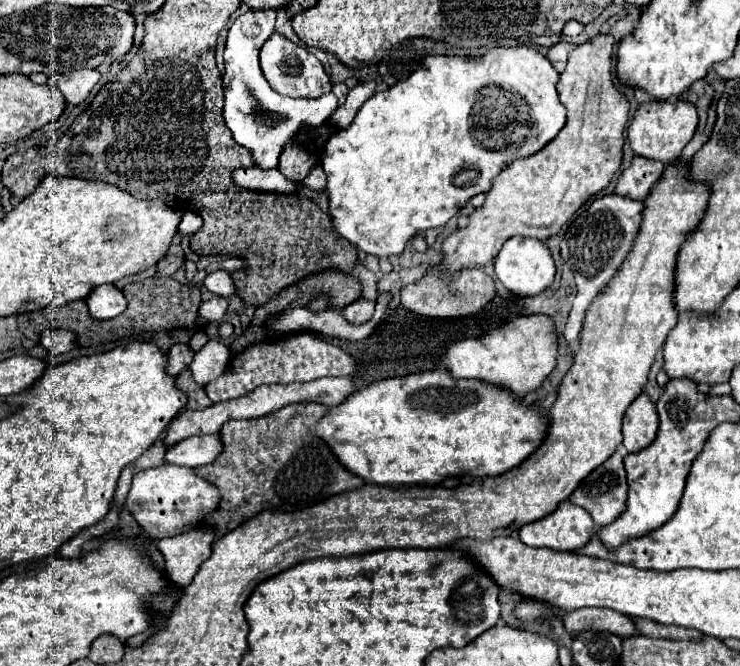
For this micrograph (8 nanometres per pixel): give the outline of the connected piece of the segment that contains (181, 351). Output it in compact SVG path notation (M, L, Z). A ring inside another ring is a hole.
M173 344L167 352L167 364L165 364L165 374L175 378L179 376L183 370L189 368L191 360L193 360L193 352L187 352L187 344Z

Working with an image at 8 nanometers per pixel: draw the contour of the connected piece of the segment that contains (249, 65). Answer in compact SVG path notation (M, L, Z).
M249 10L239 16L227 34L225 42L225 74L223 74L223 92L225 106L223 118L227 128L231 130L235 142L253 150L255 164L263 170L277 168L283 146L289 138L293 138L303 124L321 126L329 120L333 110L337 108L337 98L333 92L323 94L319 98L289 98L277 94L265 80L259 66L259 50L263 42L275 32L277 10Z

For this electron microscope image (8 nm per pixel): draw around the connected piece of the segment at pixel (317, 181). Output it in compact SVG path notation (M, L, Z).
M315 166L315 168L311 170L311 174L303 180L303 184L307 184L309 188L313 188L313 190L317 190L317 192L325 190L325 172L323 172L323 168L321 168L321 166Z

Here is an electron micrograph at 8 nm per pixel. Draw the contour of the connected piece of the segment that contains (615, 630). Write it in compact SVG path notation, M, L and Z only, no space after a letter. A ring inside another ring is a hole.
M579 608L579 610L567 612L563 616L563 622L567 632L573 636L585 630L611 632L617 636L631 636L639 632L625 614L619 614L607 608Z

